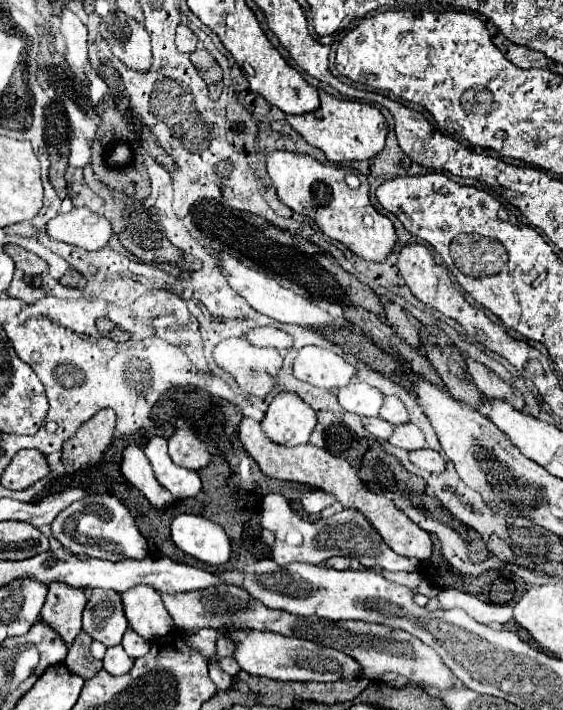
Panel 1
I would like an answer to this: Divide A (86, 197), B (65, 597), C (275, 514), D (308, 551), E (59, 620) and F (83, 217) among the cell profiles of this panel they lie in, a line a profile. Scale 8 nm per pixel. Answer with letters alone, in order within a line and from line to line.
A
B E
C D
F

